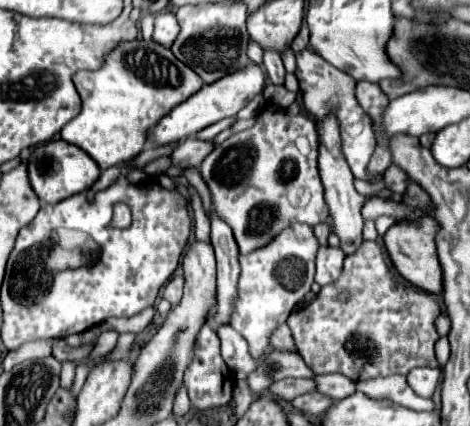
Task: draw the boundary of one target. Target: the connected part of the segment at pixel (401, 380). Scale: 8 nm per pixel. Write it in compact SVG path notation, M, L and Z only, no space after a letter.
M387 376L387 378L371 378L357 384L357 390L365 392L371 398L389 398L401 406L411 410L435 410L433 398L421 398L407 384L405 376Z

